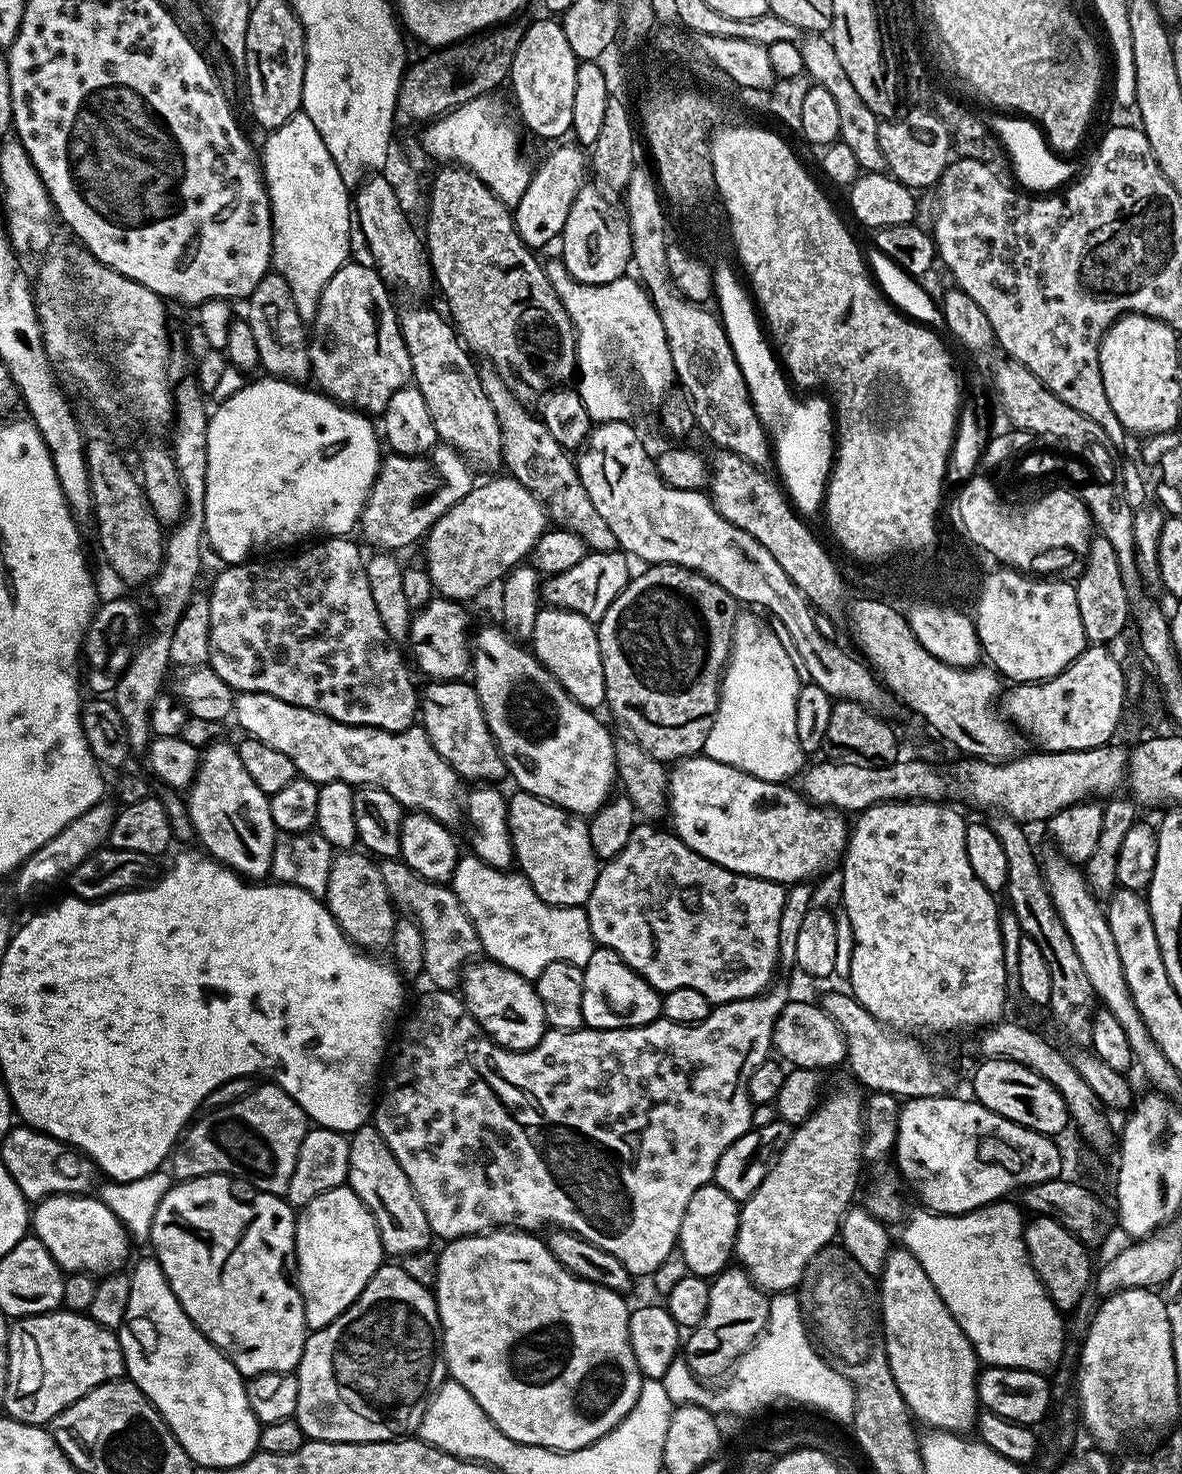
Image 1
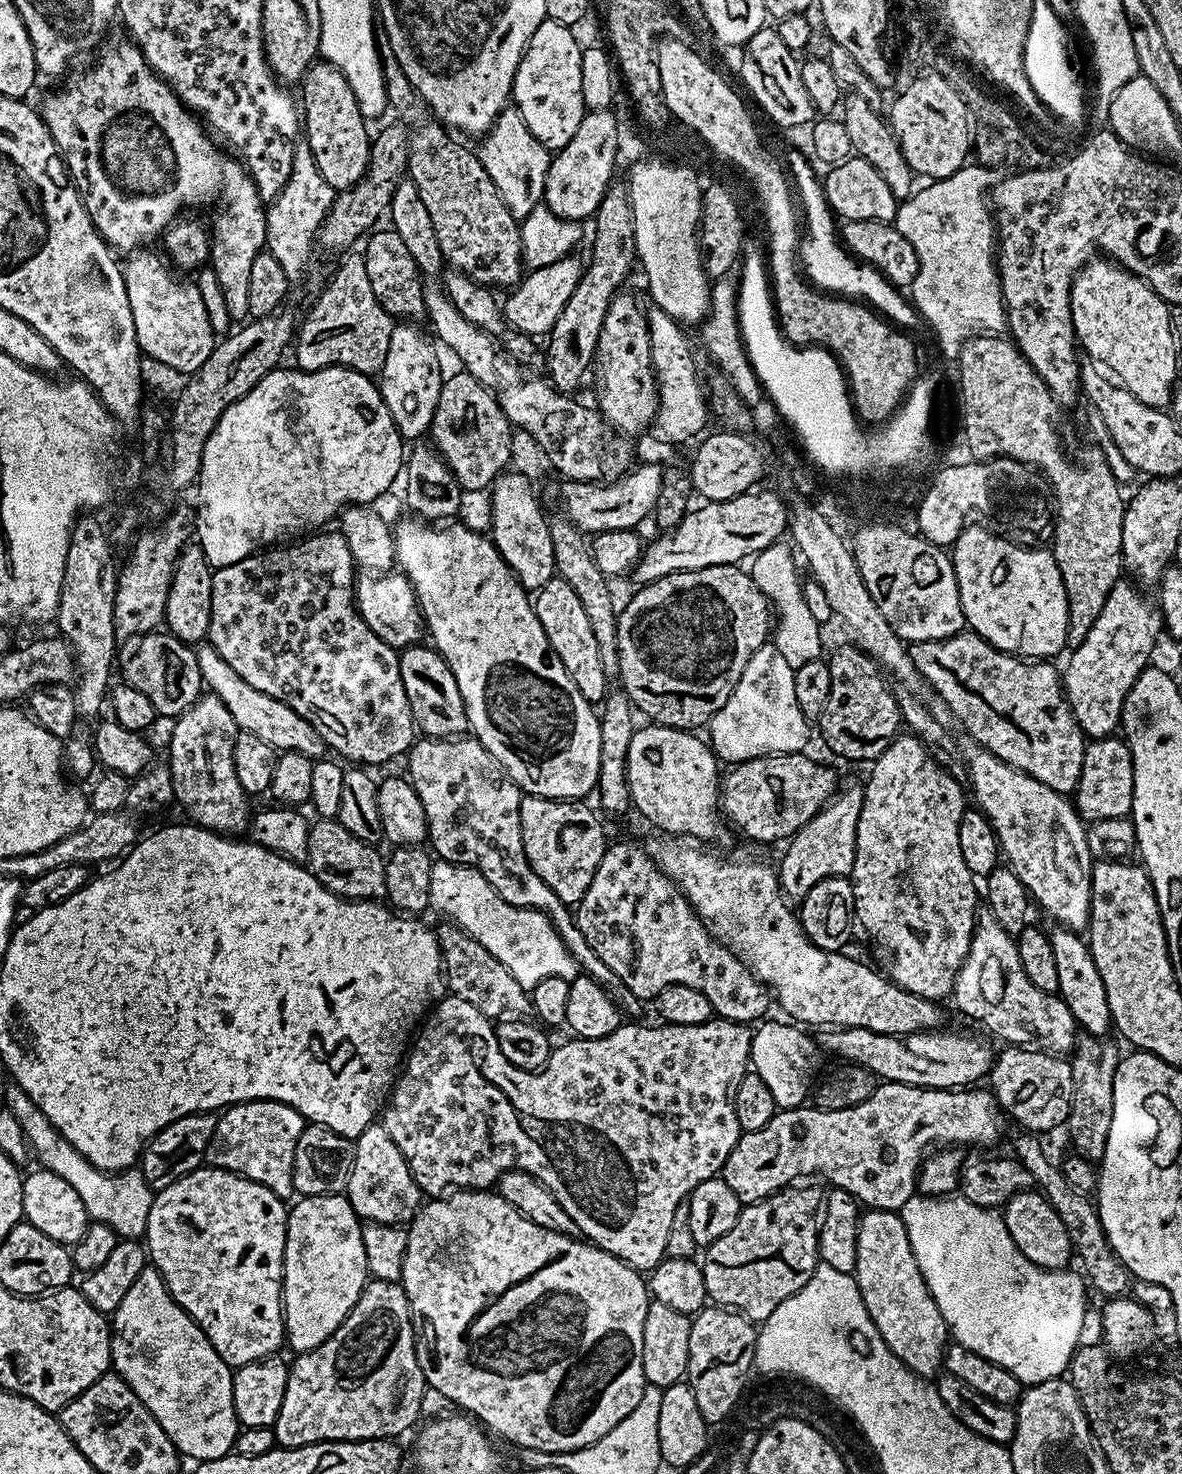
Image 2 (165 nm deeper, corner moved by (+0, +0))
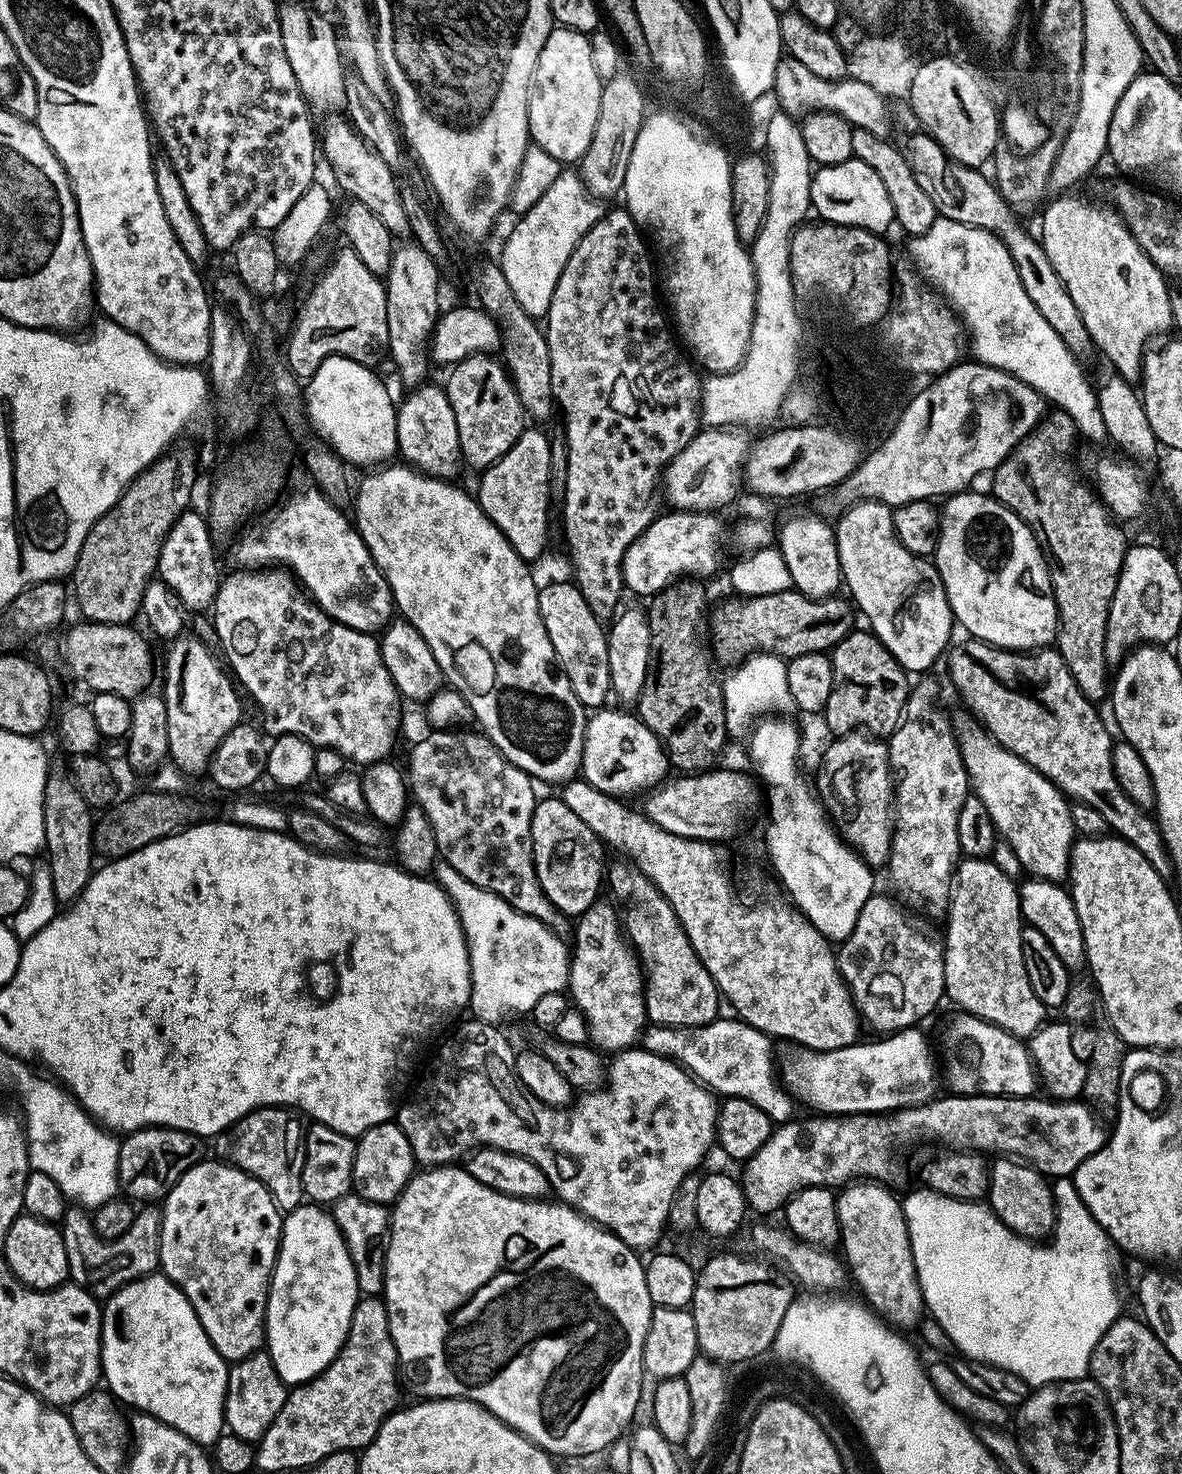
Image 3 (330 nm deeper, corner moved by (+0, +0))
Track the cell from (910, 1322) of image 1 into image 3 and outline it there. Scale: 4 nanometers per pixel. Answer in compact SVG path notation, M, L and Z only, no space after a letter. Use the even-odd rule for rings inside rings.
M860 1178L844 1184L835 1193L840 1223L839 1247L844 1248L842 1256L851 1279L852 1276L856 1279L861 1294L865 1296L863 1299L872 1310L889 1325L915 1329L926 1312L924 1295L910 1250L904 1205L888 1188L891 1187Z

